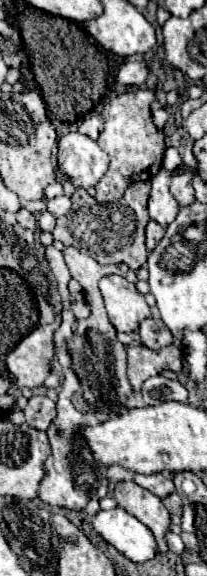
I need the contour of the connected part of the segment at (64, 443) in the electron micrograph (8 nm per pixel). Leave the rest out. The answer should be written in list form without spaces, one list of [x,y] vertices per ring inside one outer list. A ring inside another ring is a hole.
[[[48,246],[46,248],[46,258],[50,262],[50,268],[56,276],[56,282],[58,282],[58,292],[60,292],[60,298],[62,298],[62,324],[60,328],[54,332],[54,340],[56,340],[56,356],[62,364],[62,370],[64,370],[64,384],[62,384],[62,390],[58,394],[58,402],[56,402],[56,410],[58,410],[58,416],[54,418],[54,422],[50,424],[48,428],[48,440],[50,440],[50,448],[52,448],[52,454],[48,456],[46,464],[44,464],[44,478],[40,482],[40,500],[44,504],[52,504],[52,506],[62,506],[62,508],[70,508],[70,510],[84,510],[88,500],[98,496],[102,498],[108,490],[108,478],[106,478],[106,466],[96,462],[94,456],[92,456],[92,450],[88,448],[84,436],[80,434],[80,430],[86,426],[84,422],[84,416],[72,406],[70,402],[70,396],[78,390],[78,378],[70,366],[70,356],[68,356],[68,350],[64,346],[64,340],[72,334],[72,322],[76,320],[72,310],[70,310],[70,292],[68,292],[68,282],[70,282],[70,272],[64,264],[64,258],[62,258],[62,252],[56,250],[54,246]]]

